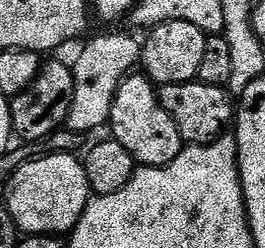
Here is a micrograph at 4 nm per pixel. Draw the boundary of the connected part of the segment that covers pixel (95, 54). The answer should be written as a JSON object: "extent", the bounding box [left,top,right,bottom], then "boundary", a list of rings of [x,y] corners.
{"extent":[67,31,142,133],"boundary":[[[113,31],[110,35],[97,35],[77,55],[77,60],[72,60],[71,66],[75,77],[75,97],[71,101],[71,113],[67,124],[68,130],[74,133],[81,131],[97,131],[104,128],[111,117],[111,105],[115,105],[115,93],[119,93],[119,85],[129,75],[138,70],[141,61],[142,40],[132,39],[129,35],[120,35]]]}

